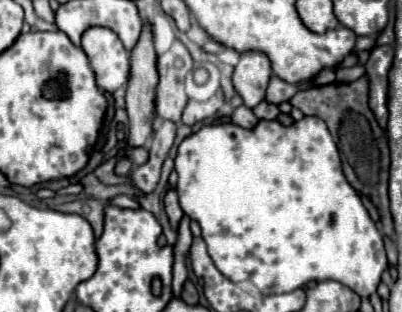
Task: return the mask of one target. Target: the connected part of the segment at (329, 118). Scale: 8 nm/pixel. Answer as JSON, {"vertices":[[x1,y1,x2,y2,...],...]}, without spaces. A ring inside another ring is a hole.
{"vertices":[[361,77,353,83,331,83,321,87,309,87,307,91,297,93,291,97,291,105,301,109,305,115,321,117,329,131,337,139,339,119,343,117,343,111,367,111,367,115,373,119,373,113,367,105,367,77]]}

